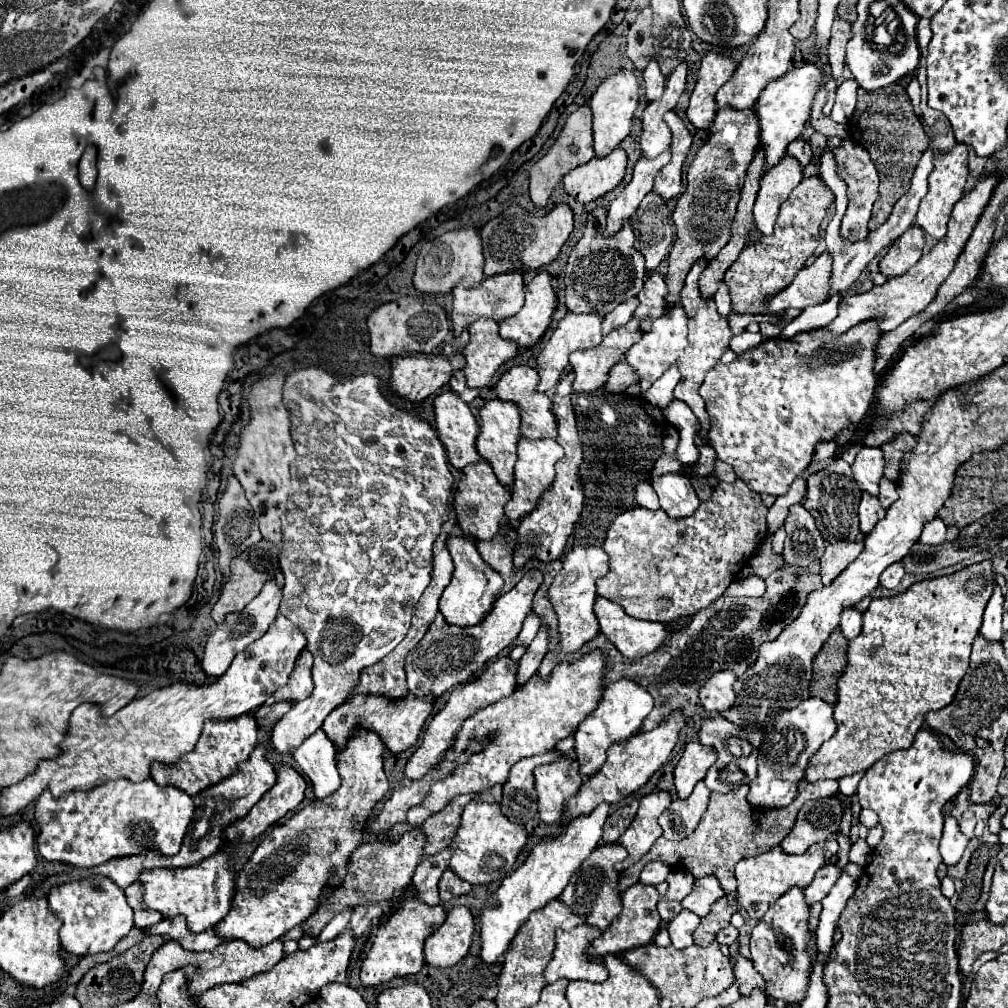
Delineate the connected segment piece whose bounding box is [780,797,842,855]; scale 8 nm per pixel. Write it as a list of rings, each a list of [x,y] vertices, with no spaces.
[[[824,797],[818,801],[808,801],[796,819],[794,829],[782,841],[782,849],[788,855],[804,853],[814,843],[824,843],[834,837],[840,829],[842,803],[838,797]]]

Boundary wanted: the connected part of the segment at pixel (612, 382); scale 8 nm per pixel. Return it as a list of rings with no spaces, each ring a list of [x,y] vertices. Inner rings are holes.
[[[620,361],[618,365],[614,365],[614,369],[610,371],[610,379],[606,383],[606,391],[610,393],[622,393],[626,391],[630,385],[638,383],[638,375],[636,371],[626,363],[626,361]]]

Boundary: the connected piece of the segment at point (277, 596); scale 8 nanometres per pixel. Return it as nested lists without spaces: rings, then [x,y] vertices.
[[[268,581],[264,587],[262,587],[262,593],[250,603],[246,605],[246,609],[242,613],[234,613],[234,615],[228,615],[226,621],[218,627],[218,631],[214,631],[210,635],[210,639],[206,641],[206,647],[204,647],[204,657],[200,661],[200,667],[202,671],[208,675],[208,677],[220,677],[226,673],[226,669],[230,667],[234,655],[238,651],[244,651],[250,643],[254,643],[256,639],[260,639],[268,627],[274,623],[276,615],[278,615],[278,607],[280,607],[280,601],[282,601],[282,593],[280,593],[280,587],[276,585],[276,581]]]

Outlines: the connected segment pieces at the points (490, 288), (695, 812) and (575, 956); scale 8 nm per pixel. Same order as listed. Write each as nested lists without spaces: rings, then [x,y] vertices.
[[[510,271],[510,273],[486,277],[478,285],[478,289],[464,289],[462,285],[458,285],[452,289],[452,295],[454,295],[454,301],[452,301],[450,321],[452,321],[452,333],[454,337],[458,337],[462,329],[466,329],[478,317],[490,317],[494,321],[504,321],[516,315],[524,305],[524,279],[522,279],[522,273]]]
[[[700,781],[688,799],[674,799],[670,807],[658,817],[658,825],[664,831],[662,837],[672,841],[688,837],[706,811],[708,795],[710,791],[706,789],[704,781]]]
[[[588,923],[574,927],[572,931],[558,931],[556,933],[556,949],[554,957],[548,963],[544,977],[546,981],[558,981],[558,979],[582,979],[592,983],[602,983],[608,979],[603,957],[590,957],[588,947],[590,943],[600,935],[598,927],[592,927]]]

